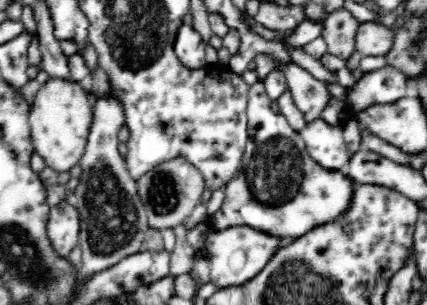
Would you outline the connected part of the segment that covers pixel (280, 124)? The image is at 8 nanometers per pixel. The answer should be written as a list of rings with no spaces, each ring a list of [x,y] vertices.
[[[259,79],[249,86],[247,144],[242,156],[242,163],[226,185],[224,200],[215,217],[212,229],[223,230],[231,226],[250,226],[269,234],[283,238],[299,238],[319,225],[329,224],[340,219],[351,206],[352,194],[355,192],[354,180],[343,171],[329,171],[317,164],[307,152],[306,144],[279,109],[278,102],[271,100],[263,87],[264,81]]]

